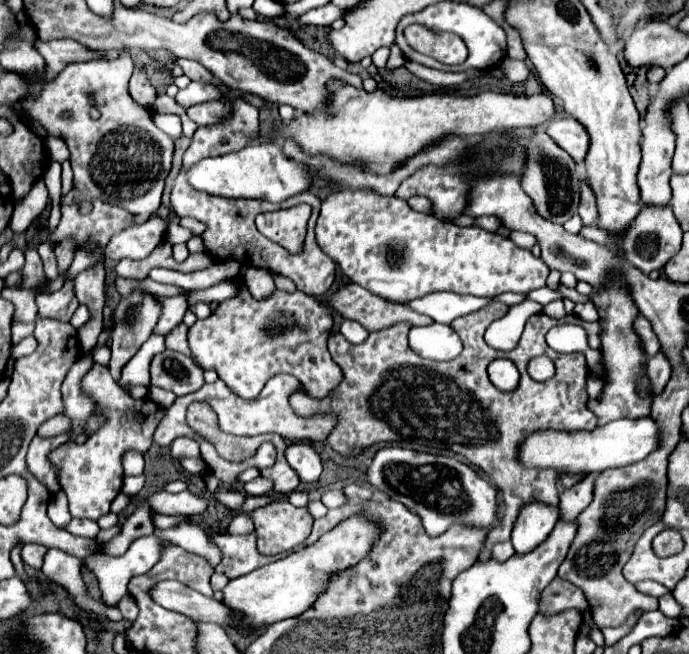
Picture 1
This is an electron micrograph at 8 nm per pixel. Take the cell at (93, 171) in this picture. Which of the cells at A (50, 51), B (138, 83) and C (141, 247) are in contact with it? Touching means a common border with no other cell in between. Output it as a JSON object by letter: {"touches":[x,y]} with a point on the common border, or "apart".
{"A":{"touches":[84,61]},"B":{"touches":[131,95]},"C":{"touches":[125,229]}}

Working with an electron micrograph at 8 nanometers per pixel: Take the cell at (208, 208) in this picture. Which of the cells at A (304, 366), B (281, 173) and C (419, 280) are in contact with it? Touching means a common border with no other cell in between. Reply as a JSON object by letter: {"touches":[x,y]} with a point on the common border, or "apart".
{"A":{"touches":[308,294]},"B":{"touches":[204,191]},"C":{"touches":[317,240]}}

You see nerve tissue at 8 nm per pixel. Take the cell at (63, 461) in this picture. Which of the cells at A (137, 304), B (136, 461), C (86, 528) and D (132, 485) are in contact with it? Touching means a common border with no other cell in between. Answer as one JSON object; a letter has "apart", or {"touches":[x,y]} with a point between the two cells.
{"A":{"touches":[111,374]},"B":{"touches":[123,454]},"C":{"touches":[84,518]},"D":{"touches":[122,483]}}

